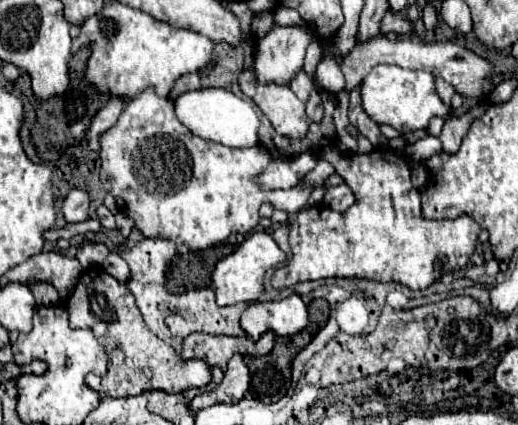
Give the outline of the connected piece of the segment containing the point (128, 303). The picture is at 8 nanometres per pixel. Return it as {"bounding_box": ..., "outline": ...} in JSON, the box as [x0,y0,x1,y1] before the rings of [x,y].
{"bounding_box":[66,269,212,397],"outline":[[[88,269],[82,273],[74,293],[66,301],[66,309],[70,313],[70,325],[76,329],[90,329],[96,339],[102,343],[108,355],[108,371],[104,377],[86,377],[86,385],[108,397],[126,397],[138,395],[154,389],[162,389],[168,393],[182,393],[192,387],[206,387],[212,381],[212,373],[208,363],[200,359],[184,361],[166,345],[160,337],[156,337],[144,323],[134,295],[128,287],[104,269]]]}

